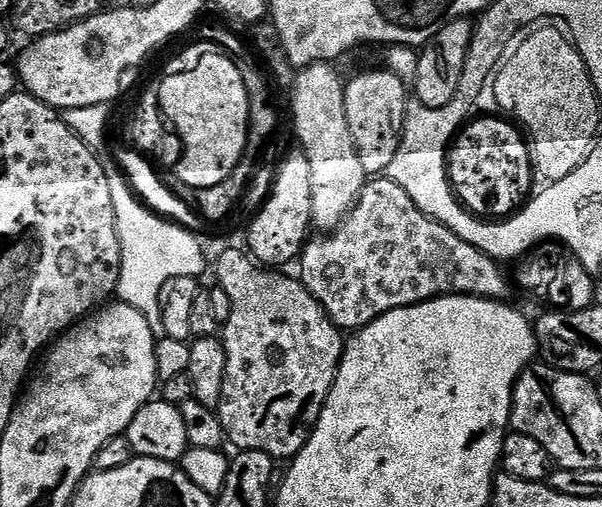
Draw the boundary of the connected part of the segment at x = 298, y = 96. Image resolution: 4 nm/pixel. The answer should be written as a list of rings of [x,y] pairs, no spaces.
[[[318,62],[302,67],[295,78],[295,95],[291,98],[291,110],[295,113],[295,134],[299,137],[298,149],[311,165],[313,180],[314,229],[330,232],[347,219],[359,200],[359,194],[367,185],[369,176],[361,168],[353,136],[349,132],[349,120],[345,120],[344,79],[339,79],[334,65]]]

